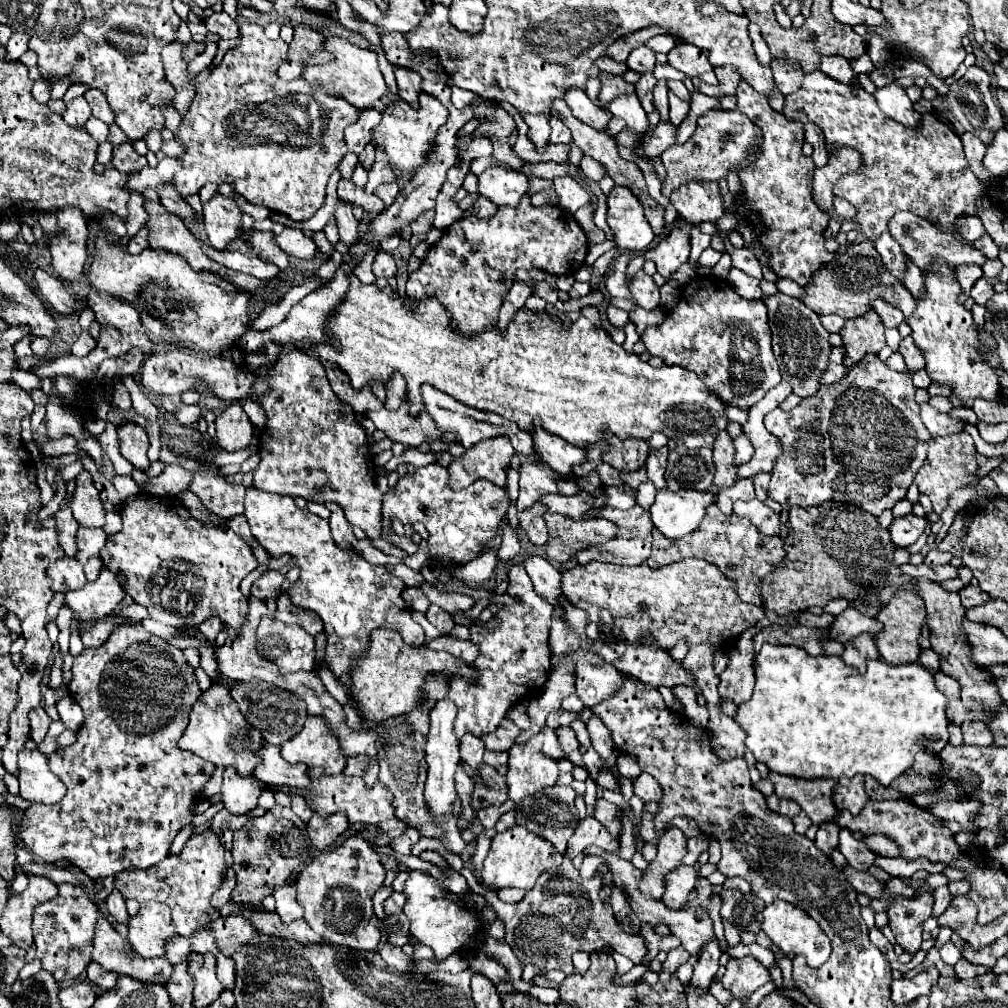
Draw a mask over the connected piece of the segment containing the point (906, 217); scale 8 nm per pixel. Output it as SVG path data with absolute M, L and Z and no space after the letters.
M899 211L899 213L895 213L889 219L889 233L901 245L901 249L911 257L911 261L915 261L915 265L921 271L925 267L929 267L929 259L931 257L945 257L947 263L953 269L959 267L961 263L977 263L977 265L983 265L983 261L985 261L985 257L981 257L975 247L971 247L967 243L961 243L961 239L957 235L953 235L953 233L941 233L927 219L917 217L917 215L909 213L909 211Z

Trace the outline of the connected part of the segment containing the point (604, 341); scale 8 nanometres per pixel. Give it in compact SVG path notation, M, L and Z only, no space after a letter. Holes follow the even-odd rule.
M353 273L349 275L349 289L343 303L337 305L335 313L327 319L325 339L311 347L303 347L303 351L319 361L337 365L349 375L351 387L355 391L361 391L365 385L373 383L387 385L393 373L399 371L407 383L405 401L409 403L413 417L423 411L421 385L429 383L459 403L479 411L497 413L503 419L517 423L519 429L525 431L529 431L531 419L539 417L545 431L577 447L587 447L589 443L603 439L601 425L607 425L611 433L621 435L623 439L627 439L627 435L649 439L651 433L659 431L669 439L685 441L685 445L691 449L713 447L715 435L729 423L725 415L727 405L721 403L721 399L717 399L717 395L711 391L705 391L705 383L697 375L681 367L651 367L635 353L625 353L621 345L611 341L603 327L593 325L585 317L579 317L571 329L565 331L557 317L545 310L531 311L523 307L515 313L505 331L493 327L465 337L453 327L451 315L445 307L441 307L437 297L411 303L411 299L401 299L389 285L381 291L377 291L375 285L363 285ZM335 345L341 347L339 353L335 351Z

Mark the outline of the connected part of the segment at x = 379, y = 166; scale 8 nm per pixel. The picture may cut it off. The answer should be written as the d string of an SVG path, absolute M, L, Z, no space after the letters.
M372 138L371 143L375 147L375 163L371 167L368 174L368 182L365 186L366 193L374 193L375 189L384 183L393 183L399 179L397 171L389 165L385 149L381 149L375 139Z

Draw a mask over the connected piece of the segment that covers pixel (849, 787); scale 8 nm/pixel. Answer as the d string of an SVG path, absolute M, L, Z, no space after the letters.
M855 775L851 779L841 777L837 781L837 787L833 789L833 803L837 809L849 809L853 815L857 815L867 801L869 795L863 789L863 775Z

